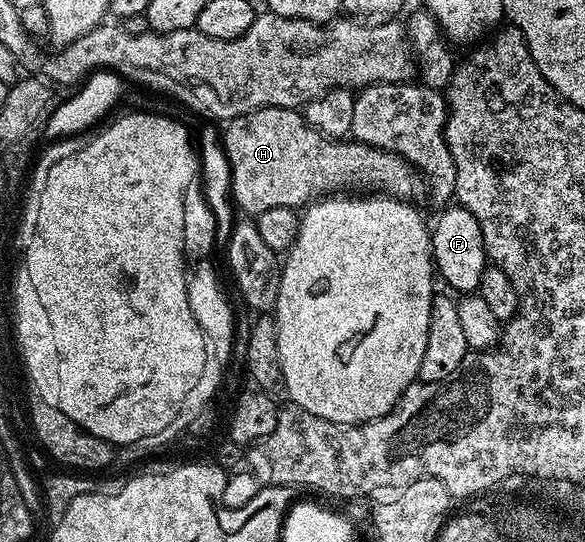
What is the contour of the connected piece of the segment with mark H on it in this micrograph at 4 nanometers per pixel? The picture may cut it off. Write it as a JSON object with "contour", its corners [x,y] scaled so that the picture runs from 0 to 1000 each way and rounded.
{"contour":[[[436,199],[431,207],[422,207],[412,214],[402,214],[400,220],[388,223],[381,231],[379,240],[379,268],[385,286],[390,293],[390,314],[393,319],[393,349],[395,367],[403,369],[403,376],[412,384],[412,393],[417,395],[443,395],[455,387],[468,387],[468,380],[489,380],[491,384],[504,384],[508,387],[518,386],[521,380],[549,367],[566,363],[579,347],[610,347],[610,356],[615,358],[658,358],[662,363],[675,365],[679,369],[696,369],[699,373],[730,371],[735,362],[735,349],[732,334],[726,332],[725,323],[720,321],[716,310],[706,303],[689,295],[680,284],[672,280],[660,280],[655,273],[636,273],[631,266],[619,266],[614,262],[569,262],[562,253],[554,251],[540,236],[526,231],[518,212],[504,199]]]}

